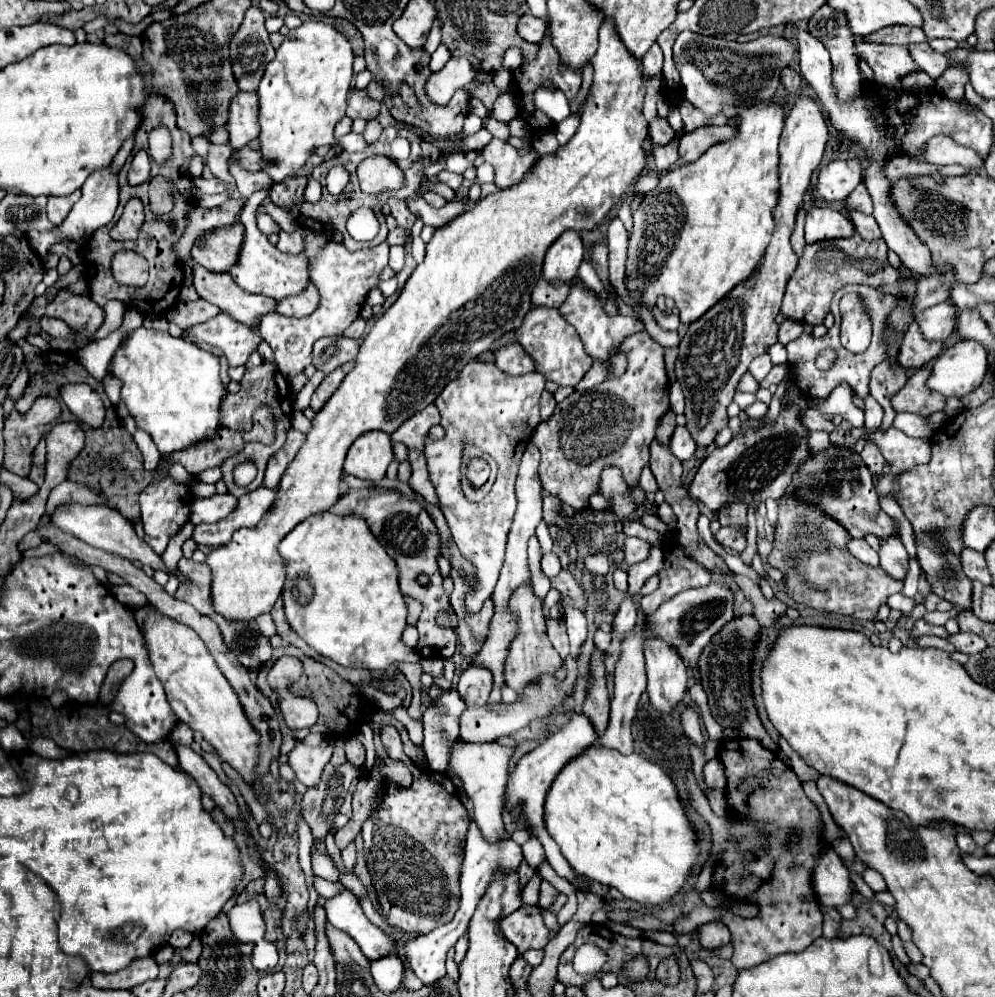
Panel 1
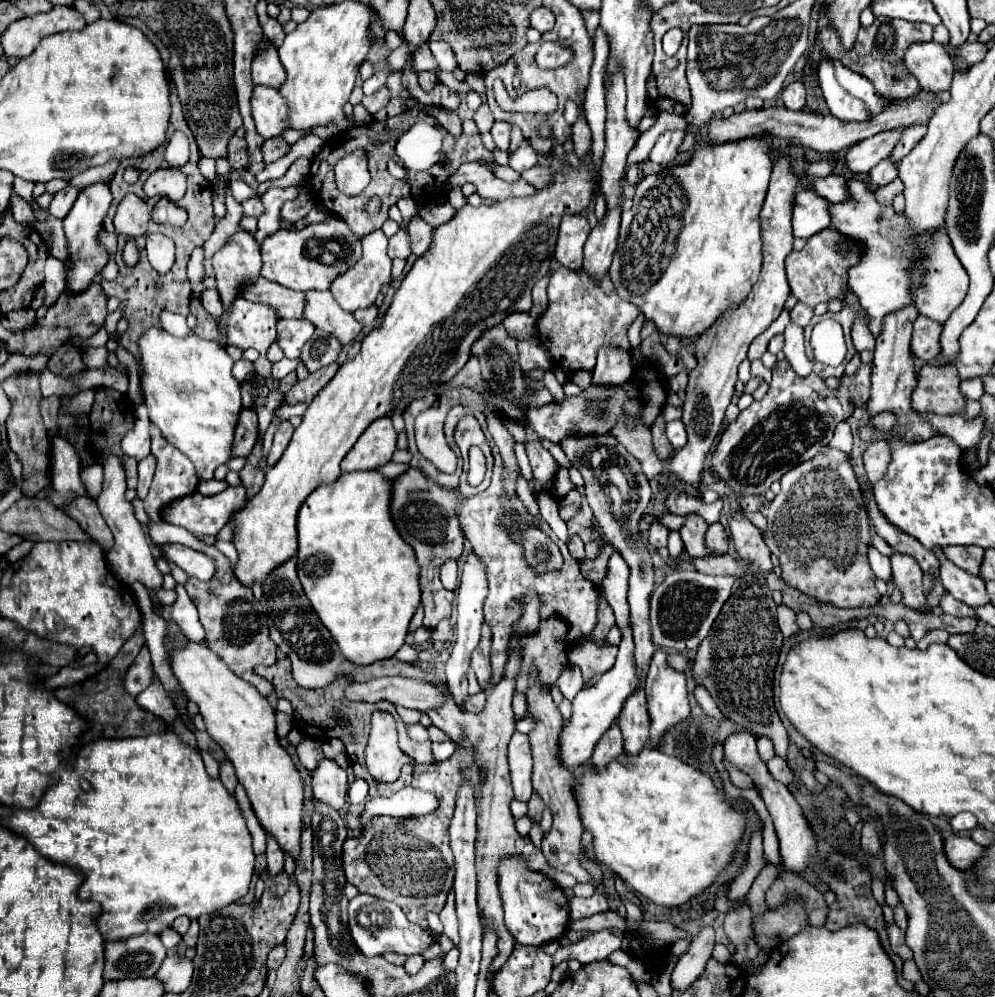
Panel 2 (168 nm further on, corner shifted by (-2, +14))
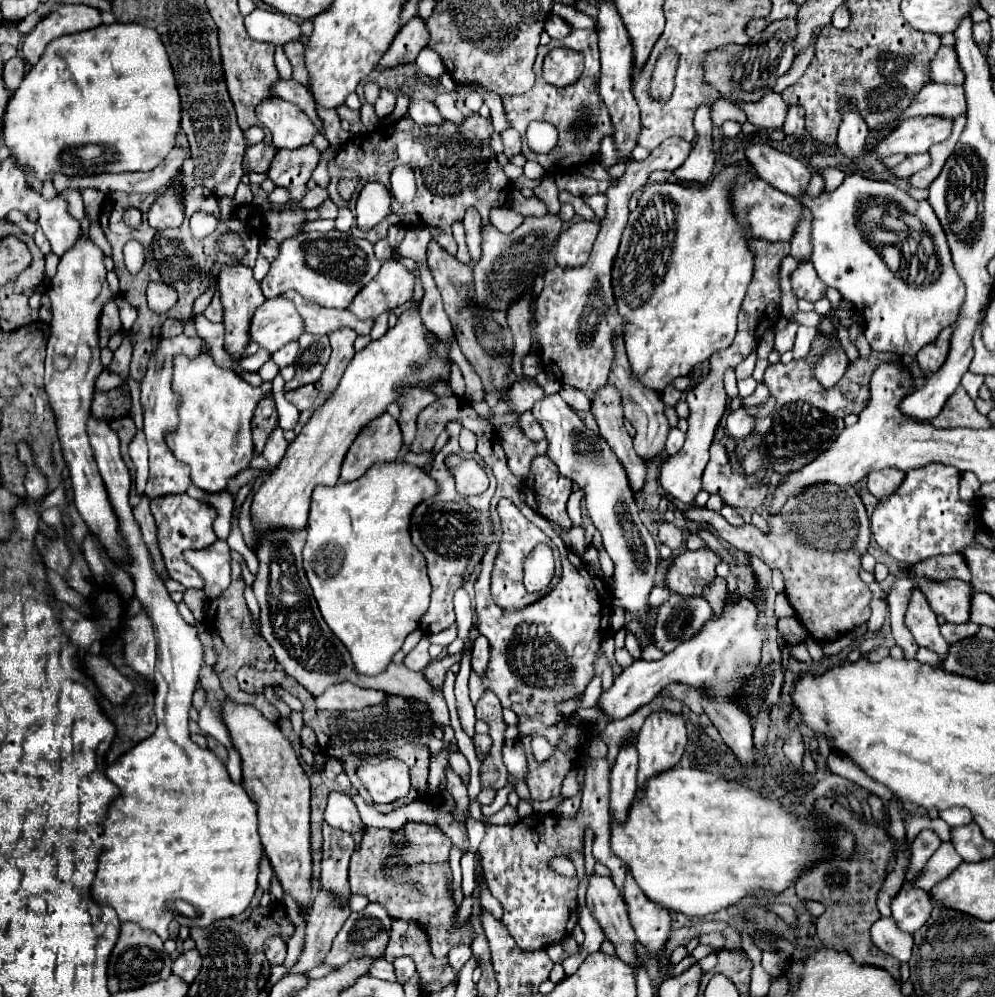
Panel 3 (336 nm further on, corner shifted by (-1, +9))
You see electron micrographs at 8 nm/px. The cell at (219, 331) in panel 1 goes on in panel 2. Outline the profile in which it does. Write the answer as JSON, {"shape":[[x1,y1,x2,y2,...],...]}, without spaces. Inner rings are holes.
{"shape":[[236,297,232,307,226,309,218,321,226,331,228,345,234,345,242,351,246,351,246,349,258,349,260,351,259,358,254,362,254,371,263,378,270,377,273,364,266,358,266,349,276,341,278,315,268,305,262,305,262,303,258,305,258,303,246,301,244,297]]}

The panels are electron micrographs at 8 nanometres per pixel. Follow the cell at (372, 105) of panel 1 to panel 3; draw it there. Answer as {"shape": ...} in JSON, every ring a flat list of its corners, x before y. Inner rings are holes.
{"shape":[[381,90,381,96,379,96,379,100,375,102,375,112,377,112,377,116,379,116,379,118,387,118,387,116,393,112,395,102,397,102,397,96,395,96,393,92]]}

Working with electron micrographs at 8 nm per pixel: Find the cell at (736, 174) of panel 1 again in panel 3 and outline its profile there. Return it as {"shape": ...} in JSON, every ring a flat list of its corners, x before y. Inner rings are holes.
{"shape":[[727,166,721,170,721,174,717,178,713,178,707,186,681,186,681,184,671,184,671,182,663,182,663,184,647,184,643,188,643,194,639,198,637,208,631,212,627,228,623,232,623,240,619,246,619,252,615,256,615,264,613,264,613,292,615,292,615,302,617,302,617,310,625,320,625,350,629,356,629,364,631,364,631,372,633,378,639,380,643,386,655,390,655,392,663,392,677,376,687,376,697,364,705,362,711,358,711,354,731,346,733,338,735,338,735,330,737,330,737,314,741,310,741,302,743,296,747,292,747,286,751,282,753,276,753,256,747,248,749,238,745,236,745,230,737,224,735,216,731,214,731,202,729,202,729,194,731,194,731,186,735,182,737,176,737,168,735,166]]}

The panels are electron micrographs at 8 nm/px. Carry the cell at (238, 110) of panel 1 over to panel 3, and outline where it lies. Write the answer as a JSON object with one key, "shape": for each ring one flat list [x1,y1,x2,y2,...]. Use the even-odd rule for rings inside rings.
{"shape":[[267,98,263,100,259,106,257,106,257,118,261,120,261,124,265,128,271,130,273,134,273,144,277,148,301,148,301,146,307,146,313,142,313,136,319,132,317,126,311,122,311,118,307,118,307,114,291,104,291,102,285,102,281,98]]}

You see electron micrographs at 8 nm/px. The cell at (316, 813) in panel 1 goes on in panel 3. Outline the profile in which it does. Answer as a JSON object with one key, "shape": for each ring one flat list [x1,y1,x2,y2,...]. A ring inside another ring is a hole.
{"shape":[[323,826,323,870,321,870,321,888,335,894,351,894,347,868,349,858,355,852,355,842,349,832]]}

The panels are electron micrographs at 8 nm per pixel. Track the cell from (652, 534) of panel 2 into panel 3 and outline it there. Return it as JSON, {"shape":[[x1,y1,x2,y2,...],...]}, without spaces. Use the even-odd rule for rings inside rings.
{"shape":[[663,522,663,524,659,526,659,540,661,540,661,544,677,550,677,548,681,548,681,544,683,544,683,532,681,532,675,524]]}

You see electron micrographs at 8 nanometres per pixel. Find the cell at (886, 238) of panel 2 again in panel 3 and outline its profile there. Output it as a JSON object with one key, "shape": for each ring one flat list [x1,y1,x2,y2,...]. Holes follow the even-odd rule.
{"shape":[[847,176,845,182,833,190,823,192,819,198,803,198,803,202,811,208,815,222,813,222,813,266,819,274,819,278,829,286,839,290,839,294,849,300,863,316,867,328,865,338,869,340,871,348,877,352,895,352,895,354,907,354,915,356,923,346,937,340,939,332,947,326,955,324,955,318,959,316,959,308,963,304,965,286,959,278,953,262,951,252,947,246,947,238,943,234,943,228,927,200,913,200,905,190,891,182,877,182,863,176],[865,198,887,198,897,202,903,210,913,212,921,218,925,232,933,238,935,250,939,256,939,278,925,286,915,286,903,282,899,276,895,276,887,264,883,262,881,254,867,244,861,238,861,232,857,228,857,202]]}

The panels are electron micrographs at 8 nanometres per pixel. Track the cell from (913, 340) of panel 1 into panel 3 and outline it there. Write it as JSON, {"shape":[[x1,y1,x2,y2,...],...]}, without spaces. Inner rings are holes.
{"shape":[[945,328,945,330,939,334,937,342,927,344,927,346,923,346,923,348,917,352,917,362,919,362,919,366,921,366,923,370,927,370,927,372,937,372,937,370,943,366,947,354,949,354,951,334,953,334,953,330,951,330,951,328]]}

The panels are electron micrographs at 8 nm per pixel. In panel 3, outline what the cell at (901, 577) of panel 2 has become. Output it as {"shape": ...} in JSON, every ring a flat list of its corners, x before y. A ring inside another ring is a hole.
{"shape":[[919,588,913,590,907,614,905,614,905,626,911,630,913,638,917,640,919,646,929,648,931,652,939,654,939,662,935,666,941,668,945,656,947,656,947,648,949,644,945,642,945,638,939,634,939,624,937,624,937,616,931,610,927,598,923,592,919,592]]}

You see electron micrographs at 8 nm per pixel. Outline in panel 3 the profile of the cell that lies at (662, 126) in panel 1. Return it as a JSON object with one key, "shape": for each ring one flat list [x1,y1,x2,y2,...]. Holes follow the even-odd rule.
{"shape":[[667,138,667,142,661,142,647,160,643,162,631,162,629,172,619,178,617,184,609,186,607,190,607,210,605,218,601,220,601,232,595,240,595,246,591,250,591,258,585,266,579,268,563,268,555,266,545,274,545,286,541,294,537,296,535,306,535,324,533,324,533,338,539,350,541,366,545,372,553,374,561,384,573,386,589,400,597,396,601,386,607,382,607,374,611,368,611,360,615,356,613,352,613,336,623,336,623,318,617,312,613,288,611,288,611,268,613,258,617,254,625,224,629,220,629,198,633,192,641,190,649,174,653,170,677,170,683,160,691,152,691,142,683,138]]}

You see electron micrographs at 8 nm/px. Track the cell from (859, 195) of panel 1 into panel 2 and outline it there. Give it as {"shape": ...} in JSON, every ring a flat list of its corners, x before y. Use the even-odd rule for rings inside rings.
{"shape":[[884,159,884,161,880,161,876,167,870,169,868,177,870,177,870,183,876,185,876,187,888,185,890,181,894,181,894,179,898,177,898,173,896,173,896,163,894,163,892,159]]}

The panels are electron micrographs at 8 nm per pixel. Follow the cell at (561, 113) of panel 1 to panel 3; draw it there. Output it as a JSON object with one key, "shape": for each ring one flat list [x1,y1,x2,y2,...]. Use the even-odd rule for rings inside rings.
{"shape":[[605,136,601,142,601,166,603,168,611,168,615,164,619,164,619,150,615,150,615,142,611,136]]}

